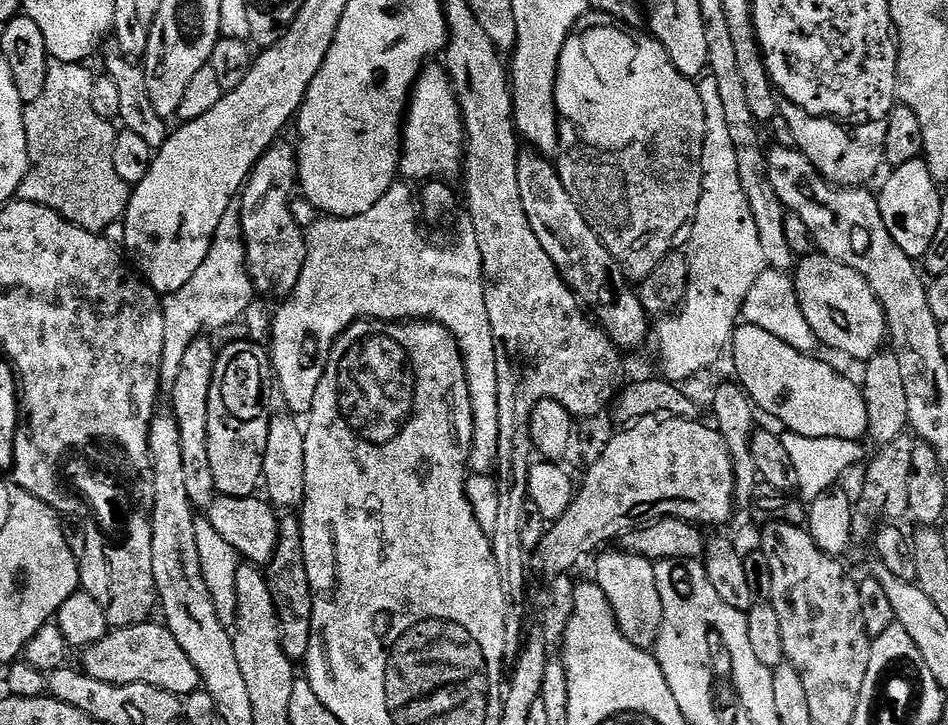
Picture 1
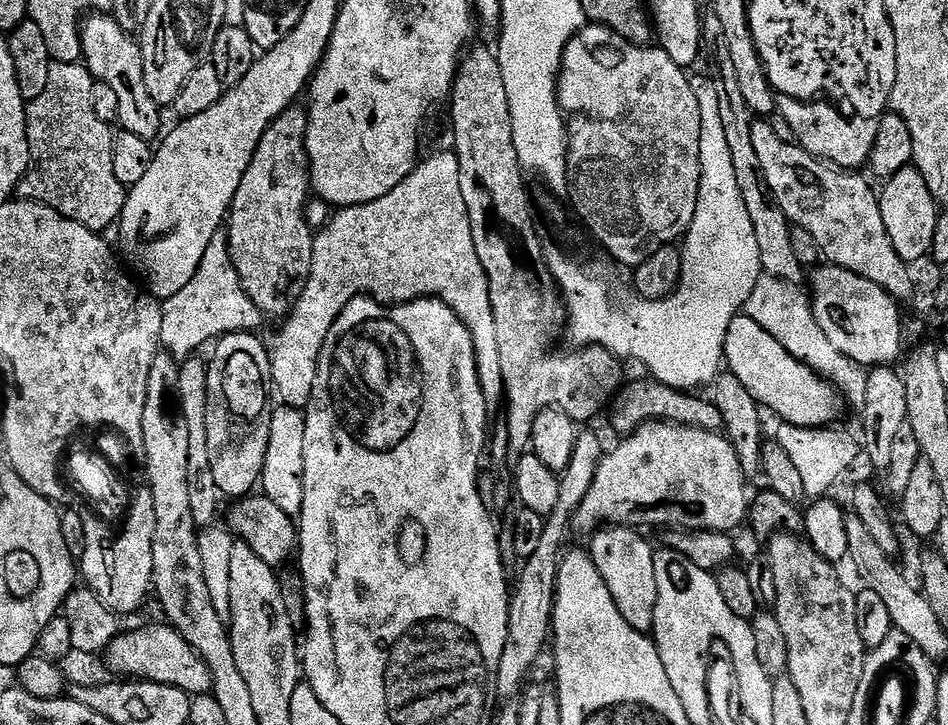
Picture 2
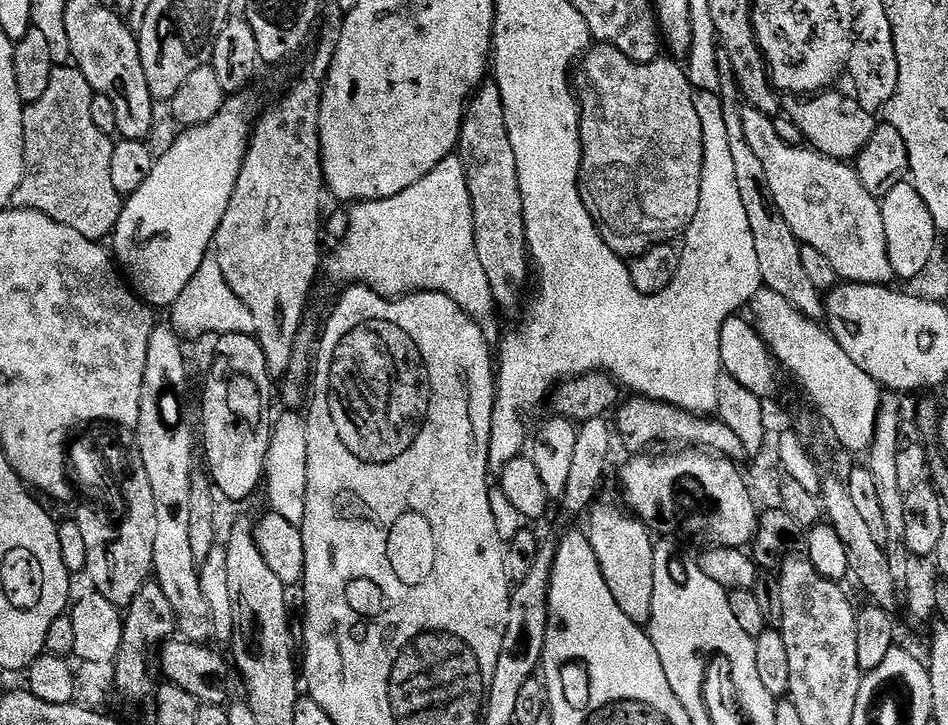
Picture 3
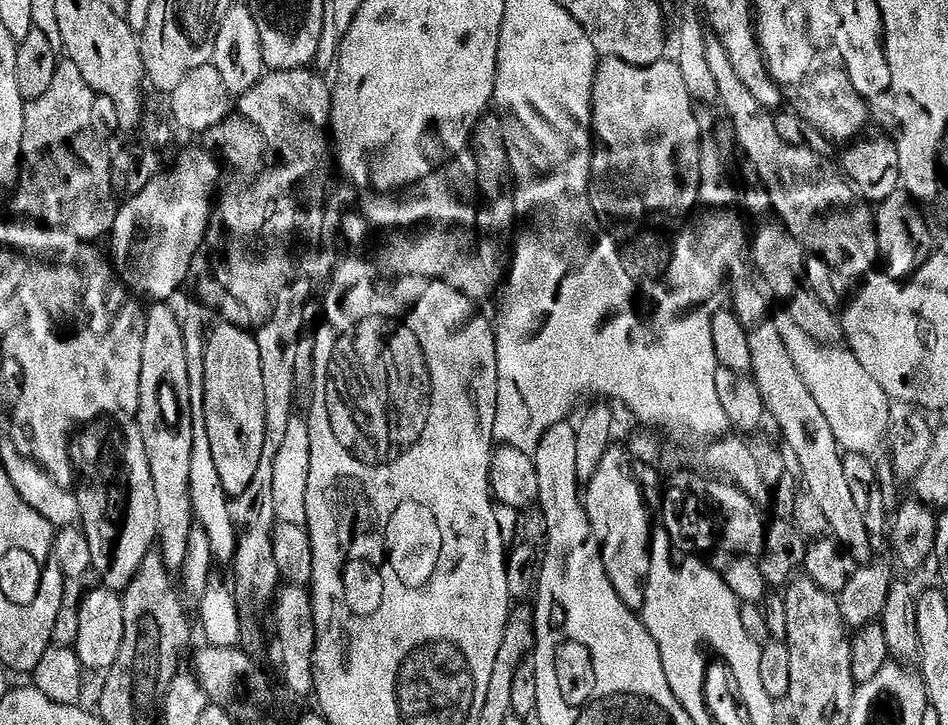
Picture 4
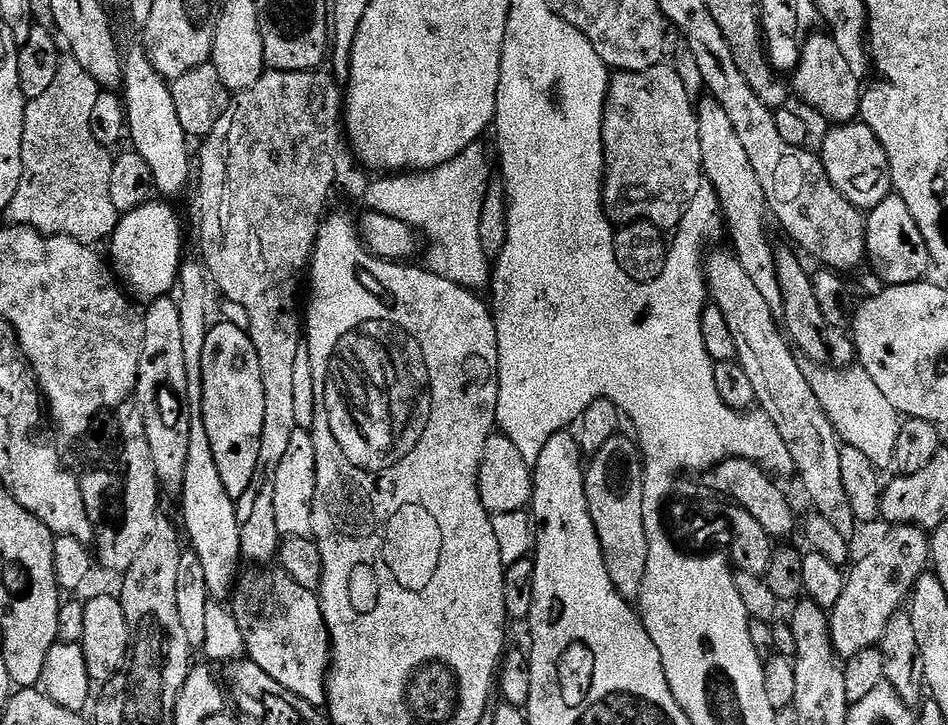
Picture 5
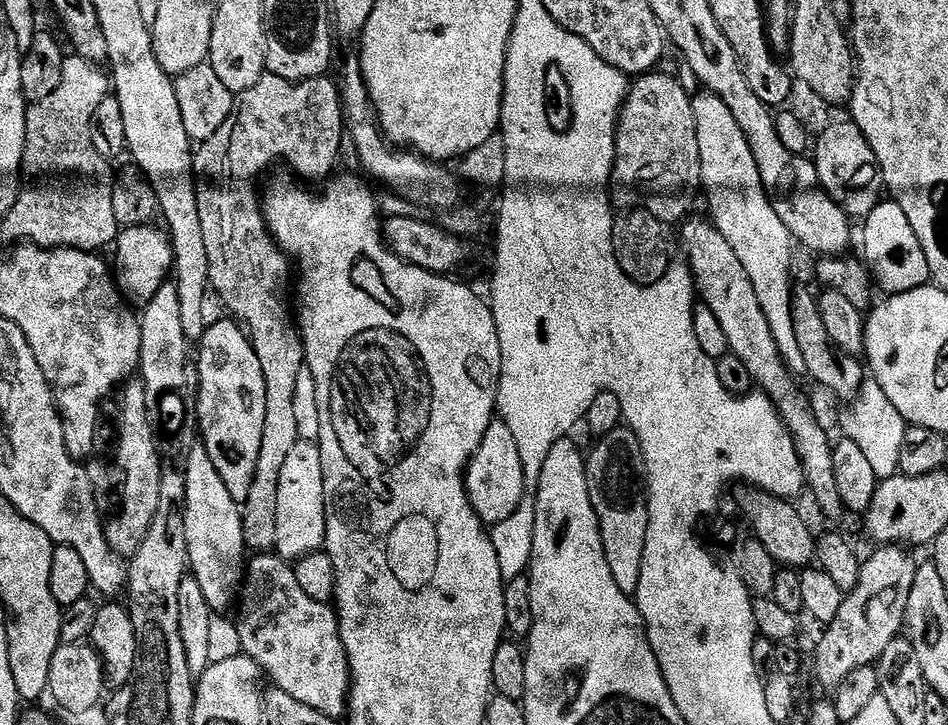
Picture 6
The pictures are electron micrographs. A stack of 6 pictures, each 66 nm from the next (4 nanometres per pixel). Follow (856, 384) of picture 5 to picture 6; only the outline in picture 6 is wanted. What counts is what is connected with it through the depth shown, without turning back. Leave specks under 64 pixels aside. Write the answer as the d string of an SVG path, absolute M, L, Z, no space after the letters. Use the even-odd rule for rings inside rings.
M865 379L863 386L860 387L860 393L847 408L843 435L862 449L862 454L869 460L877 481L889 480L897 475L900 472L902 442L906 438L909 425L905 424L902 414L898 414L898 409L890 403L890 398L886 398L882 386L878 386L876 380Z

